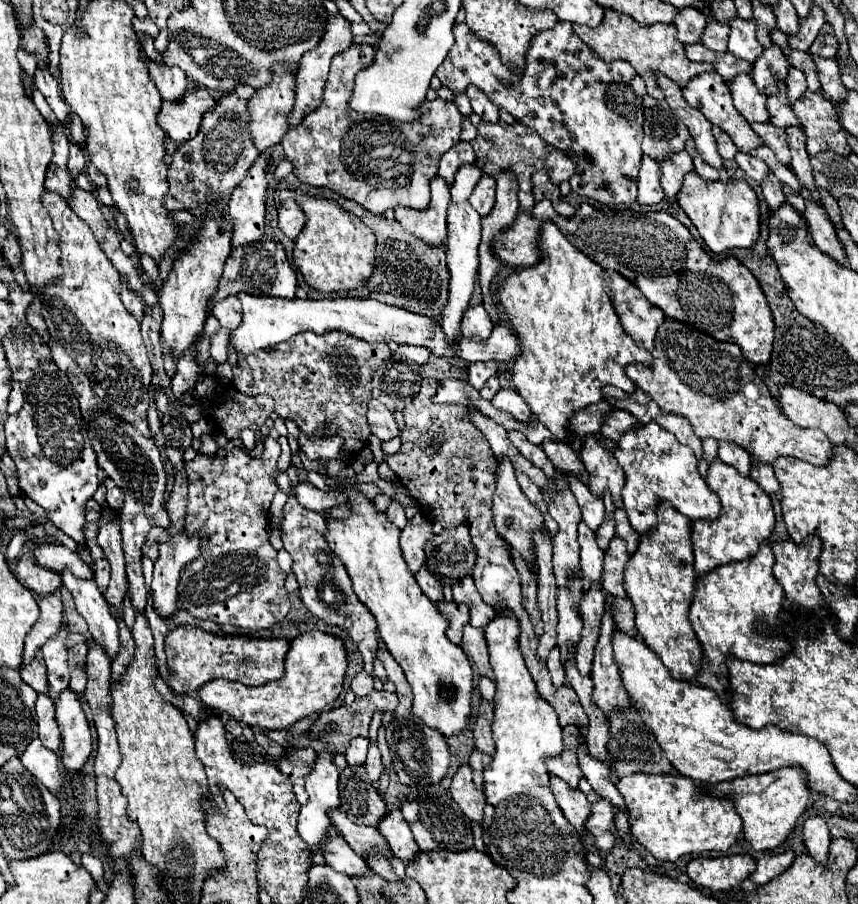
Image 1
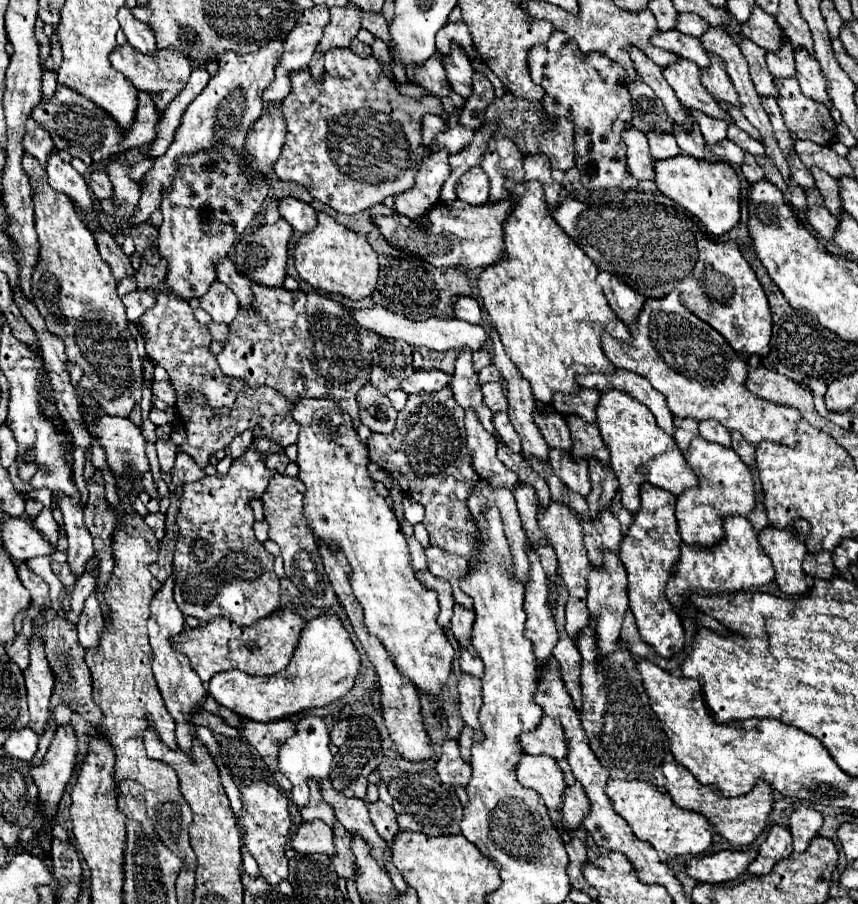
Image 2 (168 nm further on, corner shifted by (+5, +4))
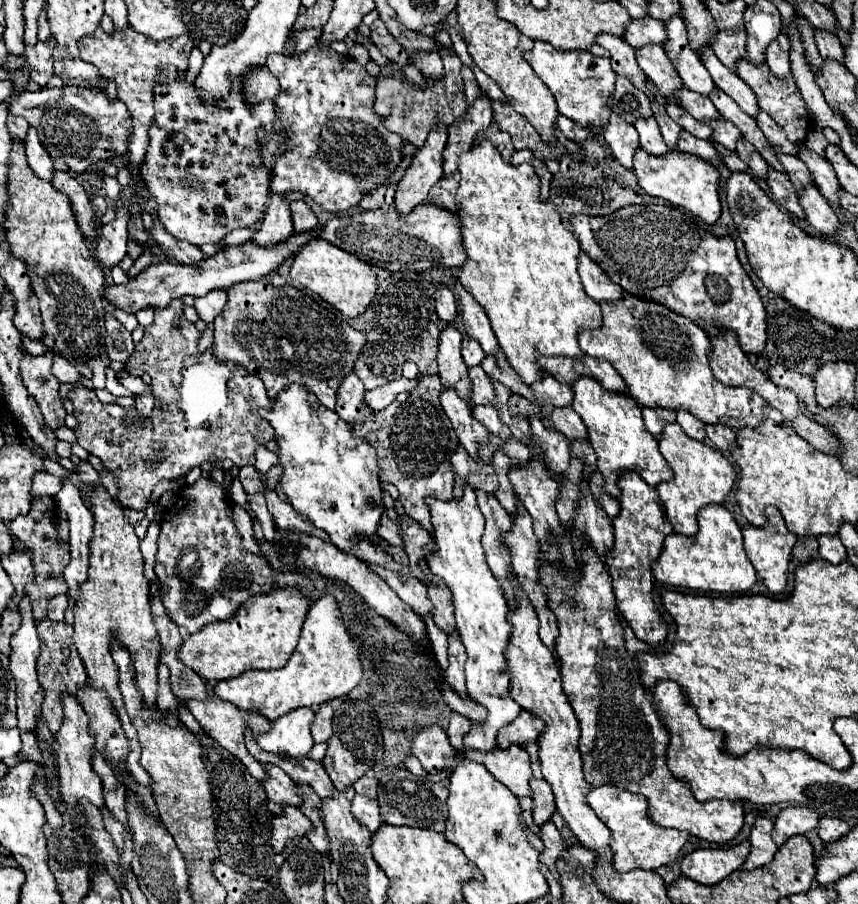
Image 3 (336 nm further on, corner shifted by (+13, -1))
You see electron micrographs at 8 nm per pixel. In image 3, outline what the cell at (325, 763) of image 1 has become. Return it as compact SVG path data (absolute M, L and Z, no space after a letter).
M294 709L292 713L286 713L284 717L272 721L270 731L260 733L256 737L256 743L264 751L288 755L290 759L300 761L314 745L310 735L312 721L314 721L312 709Z

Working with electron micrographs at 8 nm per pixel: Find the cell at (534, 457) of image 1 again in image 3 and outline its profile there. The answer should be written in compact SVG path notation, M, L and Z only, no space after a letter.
M474 405L474 417L476 417L478 421L482 421L484 427L486 427L490 433L500 435L502 439L508 439L510 429L508 429L508 425L504 425L504 423L500 421L498 411L496 411L494 405Z

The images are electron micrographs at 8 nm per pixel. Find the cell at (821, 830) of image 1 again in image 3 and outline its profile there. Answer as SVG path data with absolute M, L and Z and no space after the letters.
M786 807L778 813L772 829L772 839L780 847L792 835L804 835L818 825L818 813L808 807Z

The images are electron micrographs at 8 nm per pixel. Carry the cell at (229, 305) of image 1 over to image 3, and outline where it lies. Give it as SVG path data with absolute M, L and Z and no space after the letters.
M222 289L210 291L204 297L196 297L196 303L194 303L200 319L204 319L206 323L212 323L214 317L222 313L224 305L226 305L226 291L222 291Z

